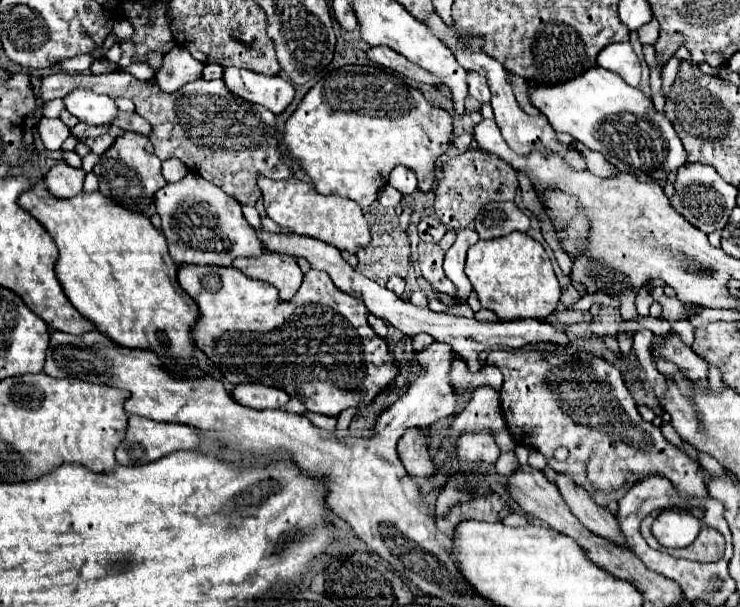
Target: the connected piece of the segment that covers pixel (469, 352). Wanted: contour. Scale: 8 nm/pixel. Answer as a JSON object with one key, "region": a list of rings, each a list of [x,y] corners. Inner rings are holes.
{"region":[[[256,230],[256,236],[260,238],[260,242],[266,246],[266,250],[270,252],[282,252],[282,254],[290,254],[296,258],[306,258],[310,262],[312,268],[326,272],[332,282],[344,290],[346,294],[352,294],[356,298],[360,298],[366,306],[368,312],[386,320],[388,324],[392,324],[394,328],[402,330],[406,336],[416,336],[420,332],[430,334],[436,342],[446,342],[452,346],[452,350],[462,356],[464,360],[474,360],[476,354],[480,354],[482,350],[488,350],[492,346],[508,346],[508,348],[522,348],[524,344],[534,344],[534,342],[554,342],[554,344],[568,344],[568,336],[556,328],[552,328],[546,322],[538,322],[538,320],[512,320],[512,322],[478,322],[476,318],[462,318],[462,316],[452,316],[446,312],[432,312],[428,308],[418,308],[410,302],[400,300],[394,292],[390,292],[388,288],[380,288],[374,280],[366,278],[364,274],[356,272],[342,256],[340,250],[336,250],[334,246],[310,238],[310,236],[300,236],[300,234],[272,234],[266,230]]]}

